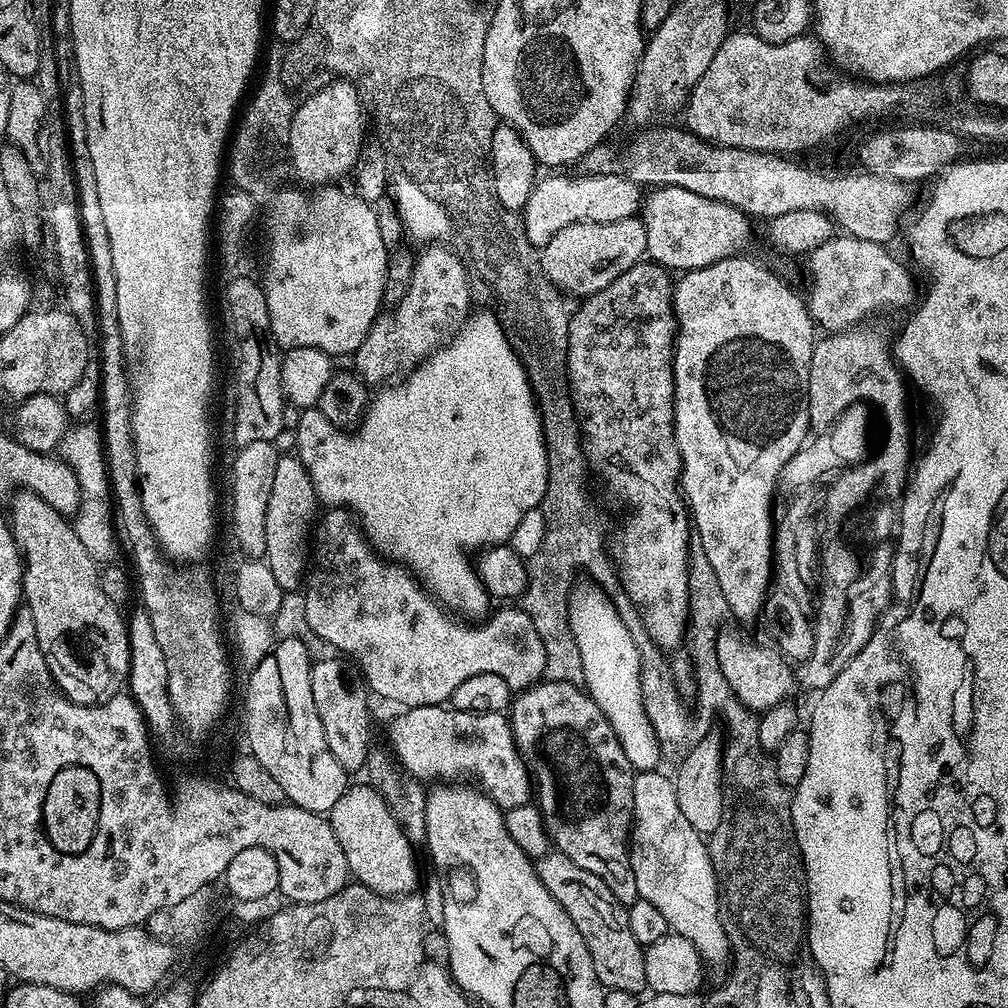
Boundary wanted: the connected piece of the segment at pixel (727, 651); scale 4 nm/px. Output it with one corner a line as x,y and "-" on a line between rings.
721,630
714,636
714,655
720,663
720,675
730,689
731,695
737,696
746,708
763,710
781,703
792,687
797,687
798,680
793,669
787,663
764,664
764,652
744,632

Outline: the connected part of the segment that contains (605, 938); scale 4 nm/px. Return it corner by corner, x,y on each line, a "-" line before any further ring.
555,850
539,857
535,861
538,878
542,884
554,894
554,898
570,914
570,922
578,926
578,934
582,934
582,942
586,942
586,950
590,950
590,962
594,962
594,974
605,990
626,990
643,993
648,988
646,982
646,962
644,961
645,945
634,938
630,931
630,918
625,905
614,898
610,886
598,878
598,874
590,874
590,870
582,870
578,862
570,862
566,854

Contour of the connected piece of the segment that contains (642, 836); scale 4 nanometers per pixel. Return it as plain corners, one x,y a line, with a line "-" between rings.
663,771
636,772
634,778
634,806
632,807
632,831
630,833
630,855
634,882
638,882
638,897
646,902
654,902
661,914
666,914
669,929
675,935
690,938
700,952
705,965
720,968
729,963
730,945
728,935
720,921
720,891
716,885
716,875
712,859
708,853
705,837
690,822
686,822
678,807
675,783
663,776

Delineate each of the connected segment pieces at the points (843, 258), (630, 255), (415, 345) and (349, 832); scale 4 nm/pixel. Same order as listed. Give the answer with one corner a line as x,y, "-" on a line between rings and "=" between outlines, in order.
836,234
813,252
807,253
808,312
821,329
825,328
825,333
839,334
844,329
855,329
861,323
859,320
864,320
883,308
908,310
917,303
918,288
916,292
909,265
899,264
888,250
878,242
866,242
862,238
=
631,216
618,222
574,222
539,249
542,270
556,287
571,297
583,298
606,290
614,278
645,259
646,230
643,219
=
428,246
423,250
424,253
416,256
408,293
391,310
381,311
354,354
355,371
369,386
383,385
399,377
396,376
399,372
411,372
427,360
441,342
447,341
470,315
468,303
472,304
474,299
463,262
447,246
=
367,782
355,784
344,789
342,798
334,802
330,813
334,838
338,838
342,850
346,850
349,873
379,896
415,893
416,883
420,880
420,872
416,869
417,849
377,788

